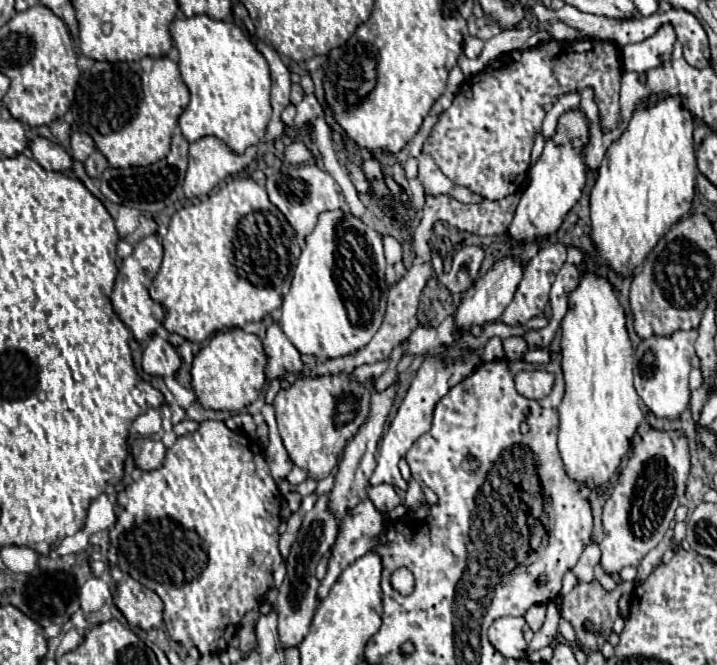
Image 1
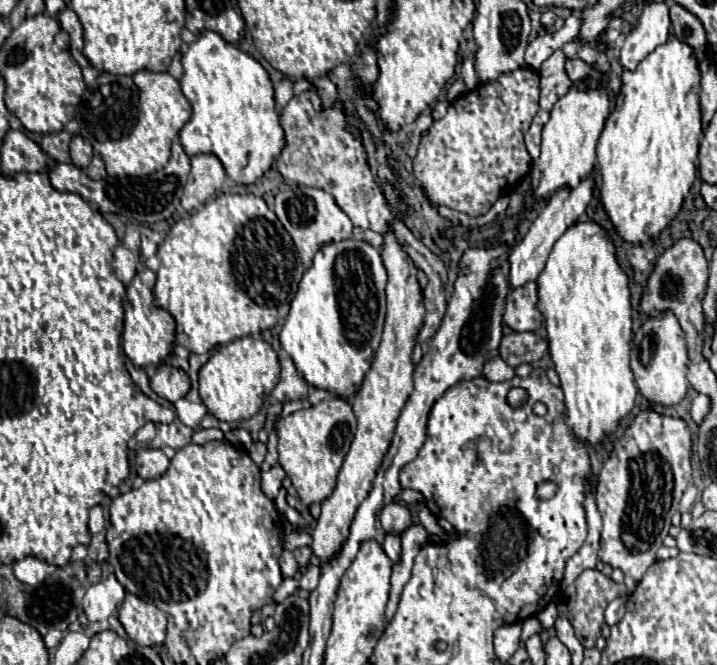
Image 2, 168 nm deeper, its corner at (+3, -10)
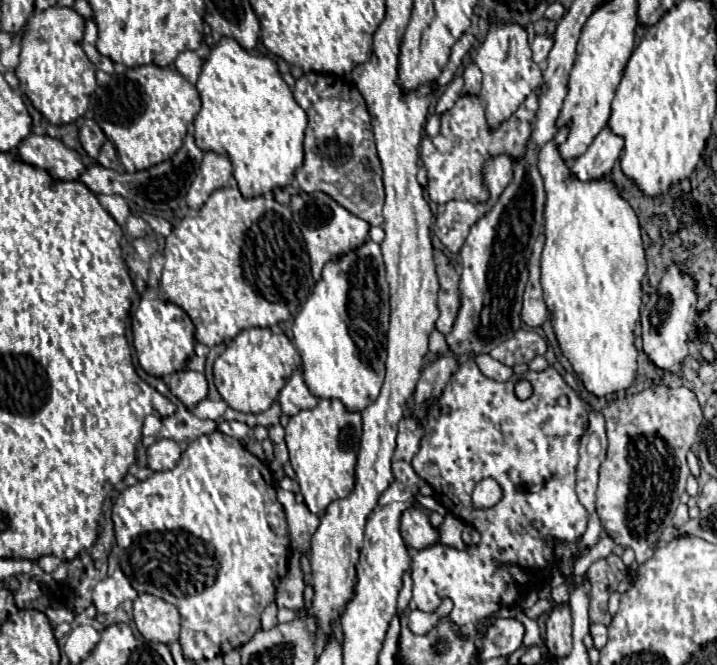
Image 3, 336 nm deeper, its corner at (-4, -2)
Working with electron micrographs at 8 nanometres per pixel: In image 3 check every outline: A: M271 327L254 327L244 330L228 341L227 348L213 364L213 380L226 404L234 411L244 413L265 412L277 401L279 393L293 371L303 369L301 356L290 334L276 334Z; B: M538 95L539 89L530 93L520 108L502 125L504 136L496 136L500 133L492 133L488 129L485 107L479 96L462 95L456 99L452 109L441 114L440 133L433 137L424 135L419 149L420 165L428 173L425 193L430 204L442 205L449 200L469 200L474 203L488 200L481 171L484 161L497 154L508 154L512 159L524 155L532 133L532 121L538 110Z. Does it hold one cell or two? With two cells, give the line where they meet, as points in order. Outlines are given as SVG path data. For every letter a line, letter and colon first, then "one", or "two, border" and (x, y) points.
A: one
B: one

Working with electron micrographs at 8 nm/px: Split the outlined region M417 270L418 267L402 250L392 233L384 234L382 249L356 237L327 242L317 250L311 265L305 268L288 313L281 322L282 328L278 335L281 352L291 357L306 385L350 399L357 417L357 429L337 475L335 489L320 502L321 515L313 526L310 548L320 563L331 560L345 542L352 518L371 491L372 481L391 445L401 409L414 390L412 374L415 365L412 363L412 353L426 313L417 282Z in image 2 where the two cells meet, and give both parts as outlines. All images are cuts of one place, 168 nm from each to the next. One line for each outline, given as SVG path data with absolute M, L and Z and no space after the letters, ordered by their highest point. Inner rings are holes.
M392 233L384 234L384 244L380 252L388 274L386 320L371 367L365 373L359 389L350 399L353 413L357 417L357 429L351 447L337 475L335 489L328 498L320 502L321 515L313 526L313 541L310 548L313 550L312 554L319 558L320 563L331 560L345 542L352 518L371 491L372 481L391 445L401 409L414 390L412 374L415 365L412 363L412 353L426 313L423 295L416 277L418 267L402 250Z
M351 237L338 242L323 244L309 267L305 268L288 313L281 322L278 335L285 356L291 357L298 374L306 385L321 388L344 399L359 389L365 373L369 371L374 354L379 347L386 320L386 284L388 274L380 249Z

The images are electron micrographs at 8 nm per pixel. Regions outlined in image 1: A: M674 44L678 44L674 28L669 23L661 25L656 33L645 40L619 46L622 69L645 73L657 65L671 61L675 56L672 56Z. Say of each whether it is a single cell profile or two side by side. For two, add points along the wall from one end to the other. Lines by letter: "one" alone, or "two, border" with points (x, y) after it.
A: one

